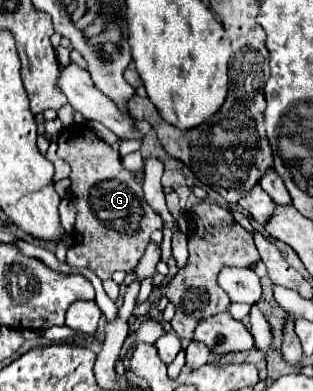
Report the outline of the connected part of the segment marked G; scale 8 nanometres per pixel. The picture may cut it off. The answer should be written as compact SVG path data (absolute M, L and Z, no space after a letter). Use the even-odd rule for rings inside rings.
M72 124L60 132L58 156L72 168L70 200L76 206L74 246L68 248L66 262L74 268L90 268L100 280L110 280L116 270L132 272L150 234L162 230L160 216L144 202L142 186L124 170L116 146L102 142L86 124Z

